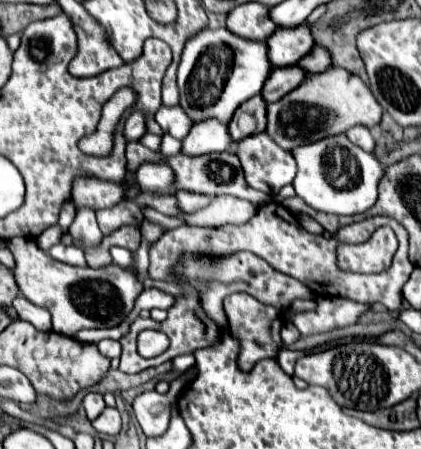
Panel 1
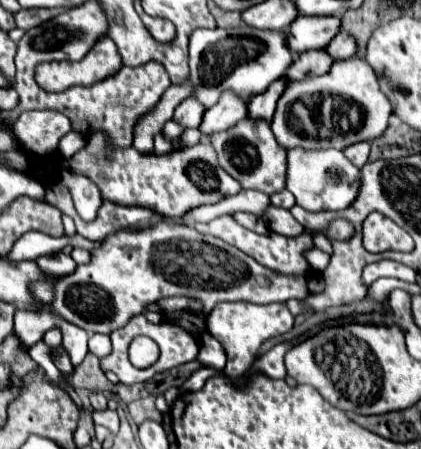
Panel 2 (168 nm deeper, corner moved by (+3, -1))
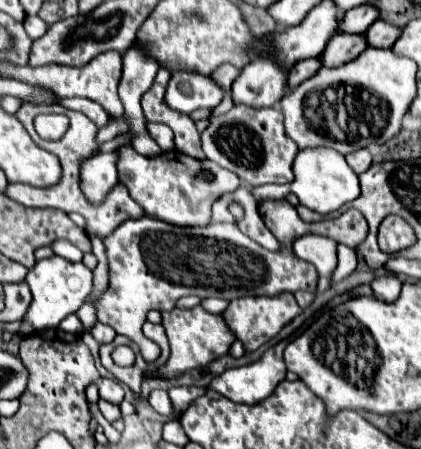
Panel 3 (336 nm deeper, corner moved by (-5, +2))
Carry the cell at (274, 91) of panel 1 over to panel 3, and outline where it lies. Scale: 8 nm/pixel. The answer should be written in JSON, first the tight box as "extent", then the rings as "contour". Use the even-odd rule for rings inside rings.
{"extent":[320,32,368,66],"contour":[[[338,32],[326,44],[326,50],[320,54],[320,62],[324,66],[342,66],[362,54],[368,48],[364,34],[348,34]]]}

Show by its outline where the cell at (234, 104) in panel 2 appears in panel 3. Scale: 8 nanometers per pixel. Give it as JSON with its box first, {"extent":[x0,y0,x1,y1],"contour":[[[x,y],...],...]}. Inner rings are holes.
{"extent":[232,54,288,108],"contour":[[[274,54],[254,58],[242,68],[242,74],[232,84],[232,98],[236,104],[248,104],[254,108],[276,106],[288,92],[286,70],[276,62]]]}

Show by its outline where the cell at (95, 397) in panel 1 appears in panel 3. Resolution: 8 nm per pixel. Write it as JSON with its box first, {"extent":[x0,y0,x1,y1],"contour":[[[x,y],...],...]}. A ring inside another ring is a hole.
{"extent":[96,378,124,404],"contour":[[[98,378],[96,386],[100,390],[100,398],[104,398],[112,404],[120,404],[124,400],[124,390],[114,378]]]}

